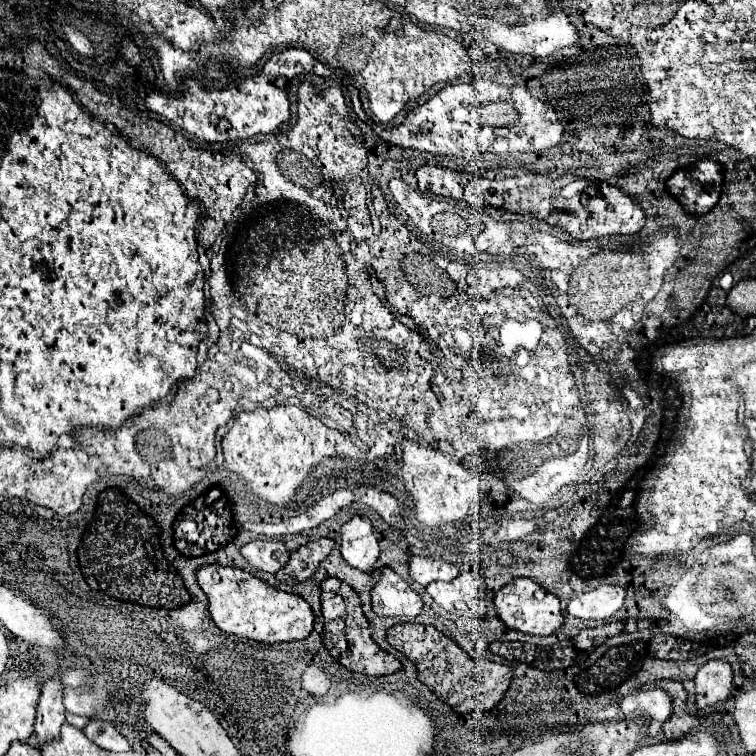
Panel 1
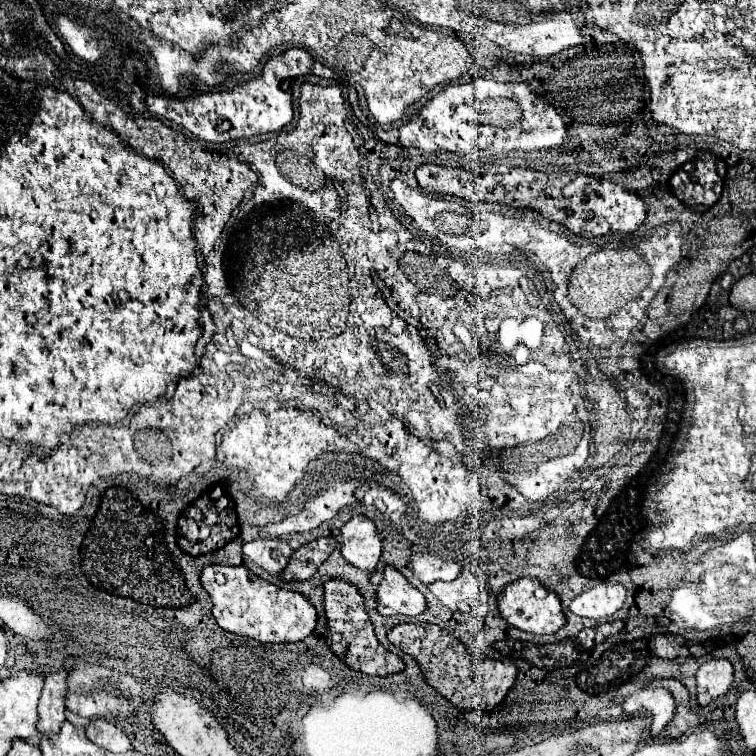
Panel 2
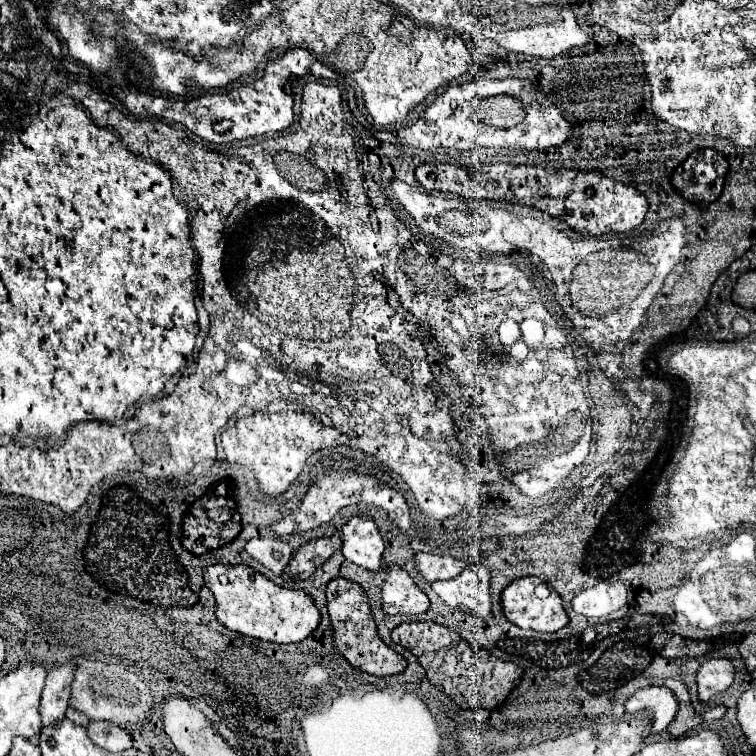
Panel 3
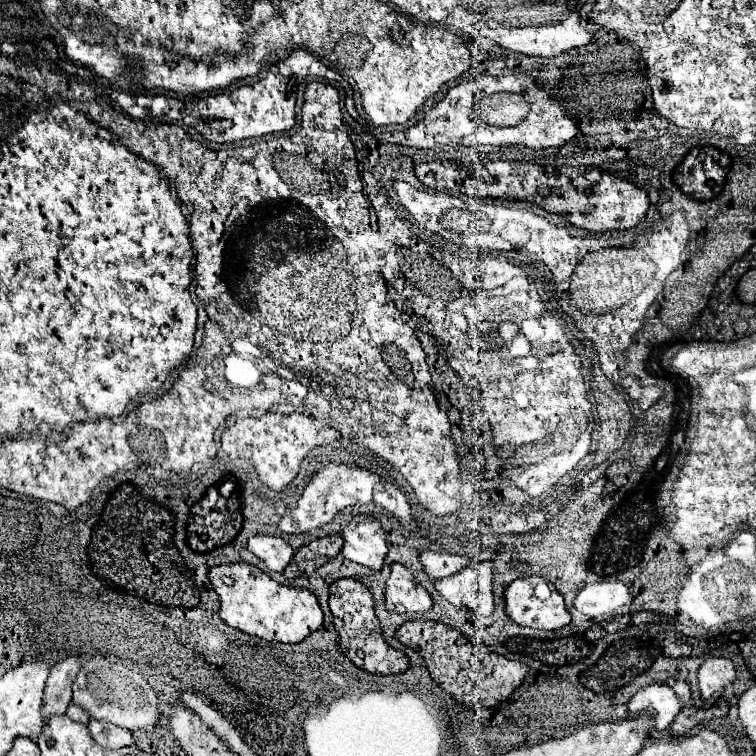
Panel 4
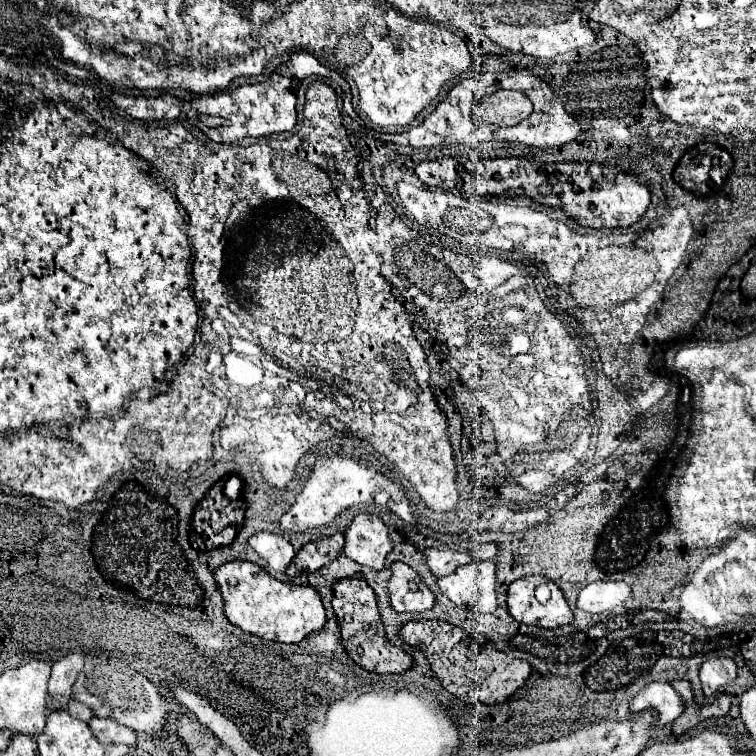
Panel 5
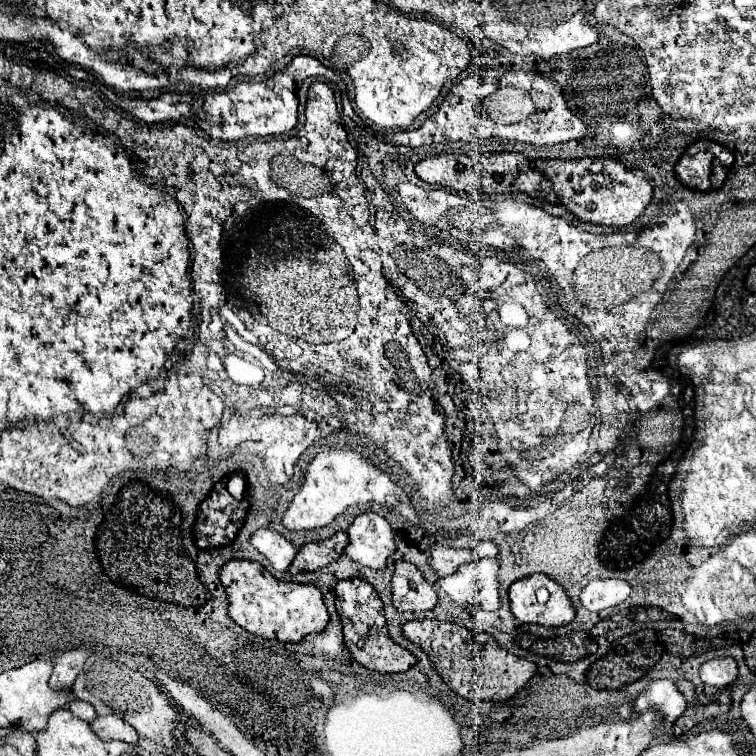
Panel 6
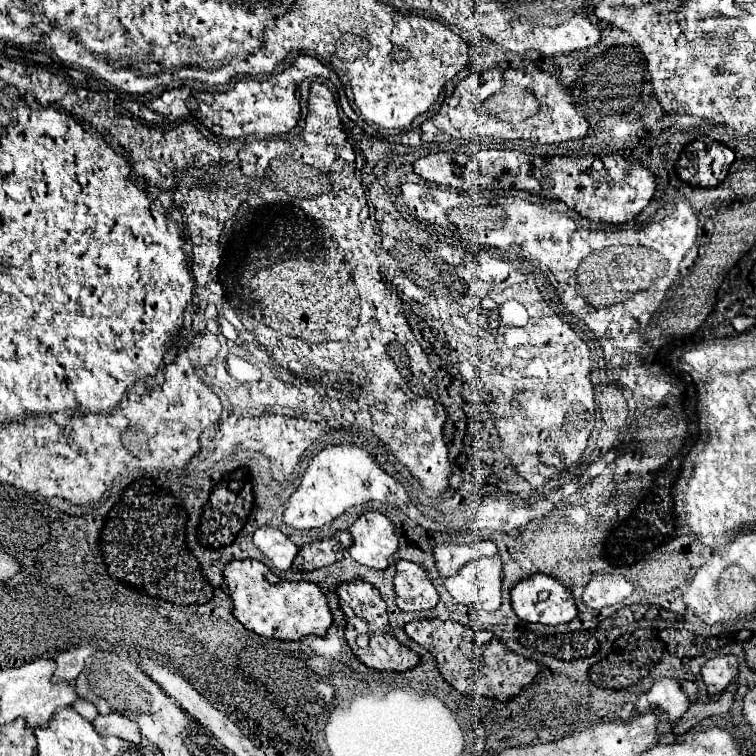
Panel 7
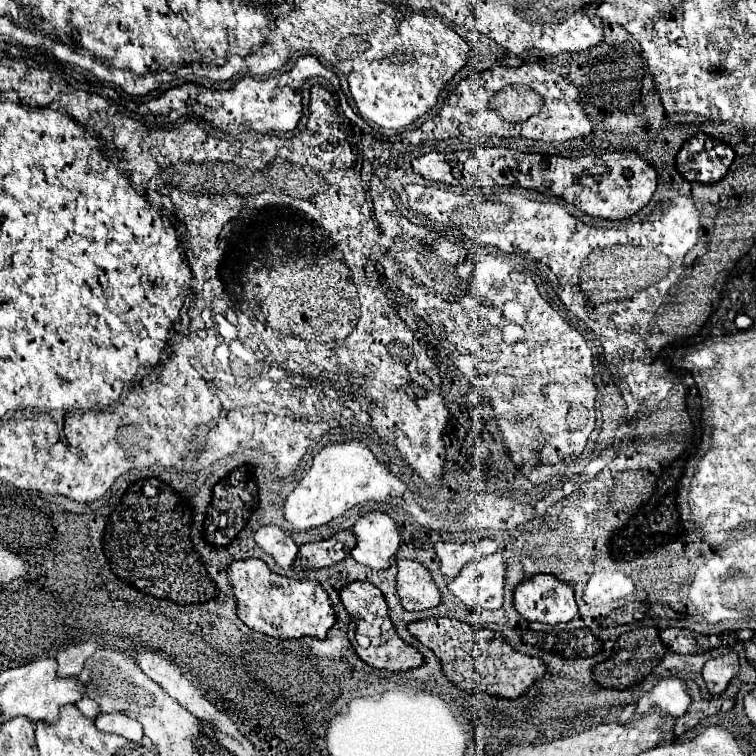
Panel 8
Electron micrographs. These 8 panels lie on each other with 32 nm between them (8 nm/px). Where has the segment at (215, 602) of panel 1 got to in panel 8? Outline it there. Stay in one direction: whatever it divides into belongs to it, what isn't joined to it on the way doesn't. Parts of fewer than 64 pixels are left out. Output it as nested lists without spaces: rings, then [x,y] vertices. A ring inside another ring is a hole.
[[[260,558],[232,562],[228,566],[228,576],[238,602],[238,616],[256,632],[288,640],[300,636],[326,638],[328,630],[336,624],[336,612],[330,604],[330,598],[322,584],[314,584],[314,580],[294,580],[280,576],[272,572]]]

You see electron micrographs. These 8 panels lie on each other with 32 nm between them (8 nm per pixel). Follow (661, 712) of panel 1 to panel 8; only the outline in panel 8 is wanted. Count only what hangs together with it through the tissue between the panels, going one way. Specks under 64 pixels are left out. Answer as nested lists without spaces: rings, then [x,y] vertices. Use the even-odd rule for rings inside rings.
[[[662,678],[650,692],[638,700],[638,714],[648,714],[648,710],[660,708],[670,716],[682,716],[690,706],[690,696],[686,682],[680,678]]]

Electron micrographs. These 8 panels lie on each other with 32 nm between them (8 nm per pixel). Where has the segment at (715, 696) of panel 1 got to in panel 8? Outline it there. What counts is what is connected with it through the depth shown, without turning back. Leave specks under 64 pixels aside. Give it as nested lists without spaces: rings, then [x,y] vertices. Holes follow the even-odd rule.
[[[724,654],[718,658],[712,658],[704,664],[702,676],[706,680],[706,686],[710,694],[718,696],[726,690],[728,682],[738,674],[738,654]]]

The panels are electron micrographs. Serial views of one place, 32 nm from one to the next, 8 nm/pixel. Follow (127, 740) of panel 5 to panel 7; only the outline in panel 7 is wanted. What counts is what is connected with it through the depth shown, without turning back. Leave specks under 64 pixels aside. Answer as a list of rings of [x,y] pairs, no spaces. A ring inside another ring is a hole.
[[[106,714],[106,716],[98,716],[94,722],[94,728],[102,734],[102,736],[118,736],[122,740],[128,740],[132,744],[138,744],[142,734],[140,728],[136,728],[136,724],[132,724],[132,720],[128,720],[126,716],[120,714]]]

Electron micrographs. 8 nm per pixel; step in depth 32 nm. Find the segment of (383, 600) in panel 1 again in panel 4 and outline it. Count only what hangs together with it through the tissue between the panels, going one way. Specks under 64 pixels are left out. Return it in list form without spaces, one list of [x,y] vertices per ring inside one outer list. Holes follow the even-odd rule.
[[[392,564],[392,574],[386,582],[386,608],[396,614],[426,612],[432,608],[432,596],[414,578],[412,570],[402,564]]]

